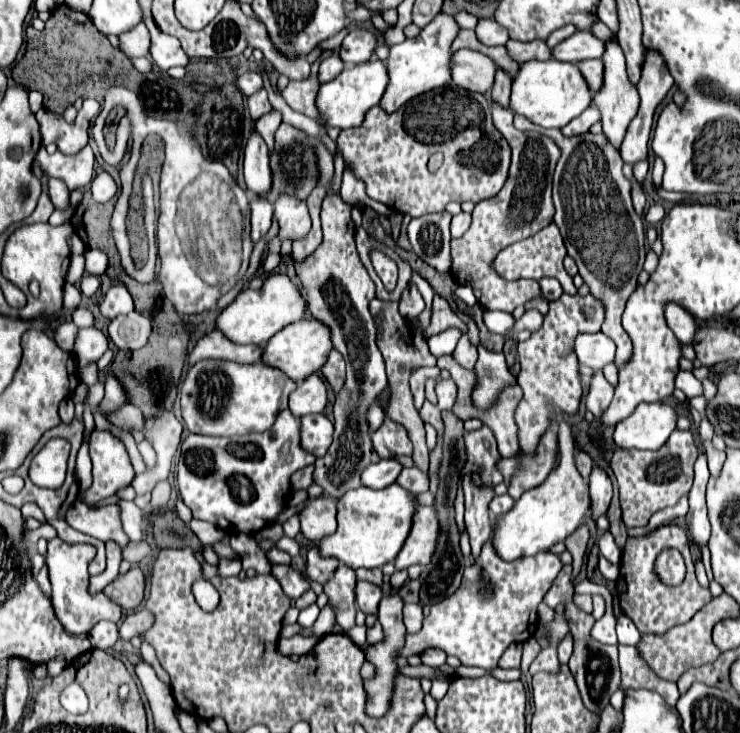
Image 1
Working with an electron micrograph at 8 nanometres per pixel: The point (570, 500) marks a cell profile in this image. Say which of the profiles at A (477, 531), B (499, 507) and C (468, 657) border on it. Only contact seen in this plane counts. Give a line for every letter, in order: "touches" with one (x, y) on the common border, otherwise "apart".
A: touches (492, 527)
B: touches (507, 512)
C: touches (513, 559)

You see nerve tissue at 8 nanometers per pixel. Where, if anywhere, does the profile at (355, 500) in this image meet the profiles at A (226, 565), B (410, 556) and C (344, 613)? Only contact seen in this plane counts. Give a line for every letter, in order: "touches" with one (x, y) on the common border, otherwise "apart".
A: apart
B: touches (408, 535)
C: touches (347, 566)

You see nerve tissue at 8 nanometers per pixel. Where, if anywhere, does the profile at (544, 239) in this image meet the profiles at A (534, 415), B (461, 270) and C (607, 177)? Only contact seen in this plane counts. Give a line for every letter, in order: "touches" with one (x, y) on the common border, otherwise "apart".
A: touches (570, 293)
B: touches (509, 245)
C: touches (561, 237)

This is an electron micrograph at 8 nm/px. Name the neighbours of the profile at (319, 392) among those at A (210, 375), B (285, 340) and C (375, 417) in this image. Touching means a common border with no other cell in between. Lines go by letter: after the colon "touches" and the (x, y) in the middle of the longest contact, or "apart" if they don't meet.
A: touches (289, 395)
B: touches (306, 377)
C: apart

